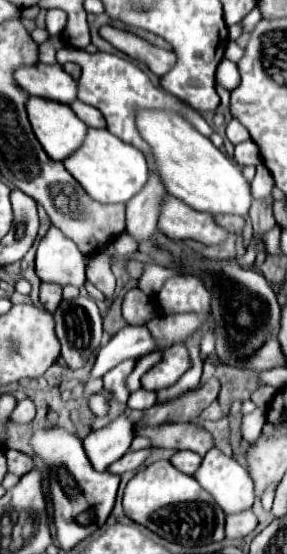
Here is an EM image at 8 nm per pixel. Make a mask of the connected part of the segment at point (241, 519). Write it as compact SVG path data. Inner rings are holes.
M243 510L243 512L227 516L225 534L227 538L245 538L255 528L257 528L257 516L253 514L253 510Z

